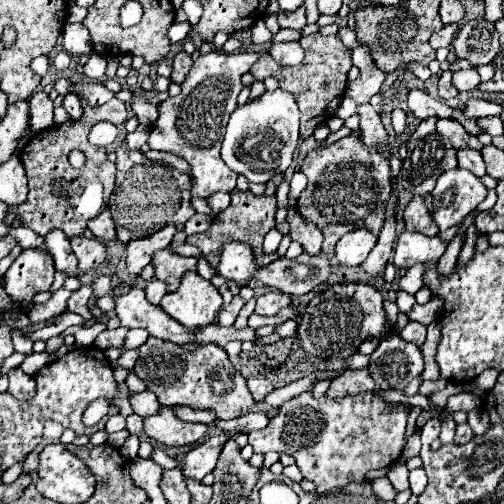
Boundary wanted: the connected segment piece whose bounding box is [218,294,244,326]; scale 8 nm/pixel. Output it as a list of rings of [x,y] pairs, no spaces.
[[[236,294],[236,296],[232,298],[232,302],[230,302],[228,306],[224,306],[224,310],[220,312],[220,316],[218,316],[218,326],[232,326],[232,324],[236,322],[238,312],[242,310],[242,306],[244,306],[244,300]]]

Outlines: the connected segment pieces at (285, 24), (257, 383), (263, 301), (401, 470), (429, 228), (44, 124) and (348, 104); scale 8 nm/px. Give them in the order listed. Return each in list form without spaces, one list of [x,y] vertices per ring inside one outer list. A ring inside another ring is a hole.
[[[300,6],[300,8],[298,8],[298,10],[294,10],[294,12],[280,14],[278,22],[280,22],[280,26],[282,26],[282,28],[302,30],[302,28],[308,24],[308,22],[306,22],[306,10],[304,10],[304,6]]]
[[[250,378],[248,380],[248,390],[252,392],[254,400],[262,400],[266,394],[270,394],[274,390],[274,384],[266,378]]]
[[[268,290],[264,294],[258,296],[258,302],[256,302],[256,314],[264,314],[264,316],[274,316],[278,310],[286,308],[290,304],[290,296],[288,294],[282,294],[278,290]]]
[[[404,462],[392,464],[392,466],[388,468],[386,478],[392,482],[392,486],[394,486],[398,492],[406,490],[406,488],[408,488],[408,468],[406,468],[406,464],[404,464]]]
[[[412,198],[408,202],[408,206],[404,210],[404,222],[406,222],[406,230],[410,230],[410,232],[422,232],[426,236],[440,234],[440,228],[432,220],[424,198]]]
[[[40,90],[30,98],[30,126],[32,126],[32,132],[42,132],[42,130],[48,130],[48,128],[54,126],[52,110],[54,110],[54,104],[48,98],[46,92]]]
[[[344,98],[342,104],[340,104],[340,108],[338,108],[338,112],[336,112],[336,116],[342,118],[342,120],[346,120],[352,114],[356,114],[356,102],[352,98]]]

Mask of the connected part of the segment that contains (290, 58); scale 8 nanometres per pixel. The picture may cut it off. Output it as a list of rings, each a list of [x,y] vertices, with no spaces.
[[[274,42],[264,50],[282,66],[296,66],[304,58],[304,50],[298,42]]]

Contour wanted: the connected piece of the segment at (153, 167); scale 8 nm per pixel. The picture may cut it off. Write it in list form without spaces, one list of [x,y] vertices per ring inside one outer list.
[[[122,144],[116,150],[116,168],[118,168],[118,182],[114,194],[110,196],[110,212],[116,224],[118,242],[128,244],[136,238],[144,238],[154,234],[156,230],[174,224],[178,230],[194,216],[194,208],[190,204],[190,178],[188,174],[176,170],[170,164],[158,166],[156,162],[148,160],[140,150],[128,150]]]

